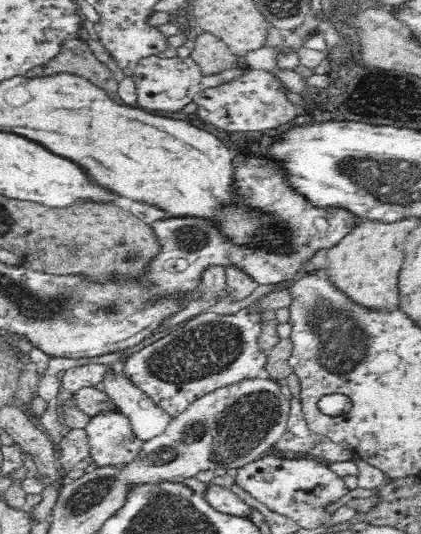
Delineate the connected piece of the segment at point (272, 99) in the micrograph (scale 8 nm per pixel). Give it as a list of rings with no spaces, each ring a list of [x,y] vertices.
[[[244,67],[243,75],[239,78],[201,91],[199,98],[195,100],[195,118],[233,132],[276,128],[300,114],[299,108],[287,98],[285,90],[281,87],[283,85],[279,78],[264,69],[253,70]]]

